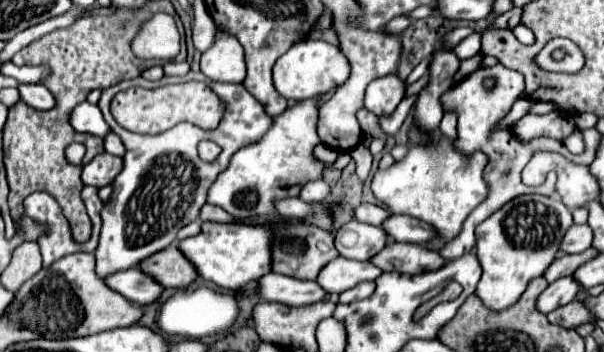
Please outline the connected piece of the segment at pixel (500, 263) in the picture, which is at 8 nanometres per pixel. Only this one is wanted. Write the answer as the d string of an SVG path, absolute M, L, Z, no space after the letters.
M527 194L511 200L495 216L477 228L477 258L483 276L477 284L477 296L493 312L507 310L519 302L533 278L545 274L559 252L563 236L573 226L573 214L559 198Z

